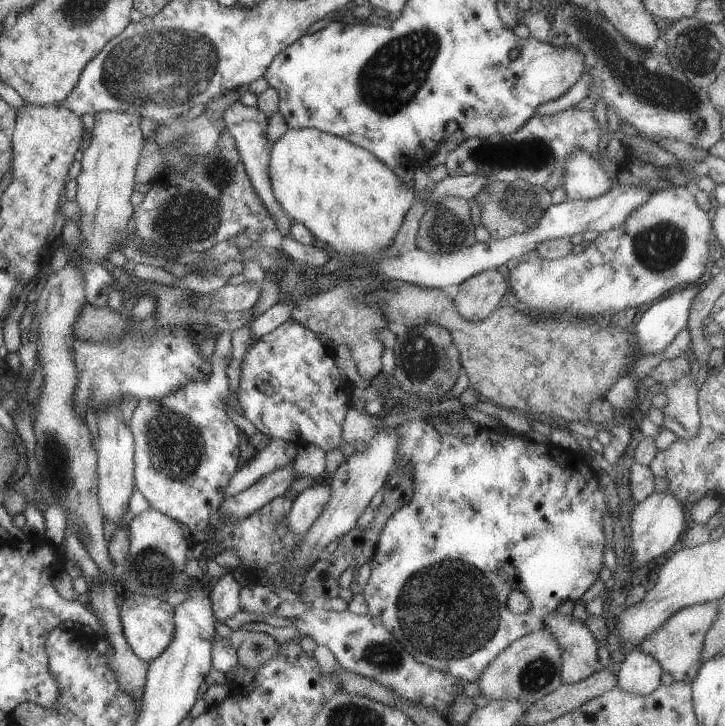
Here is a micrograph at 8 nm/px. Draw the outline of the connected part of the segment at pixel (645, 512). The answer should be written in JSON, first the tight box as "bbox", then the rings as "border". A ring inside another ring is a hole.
{"bbox":[630,491,687,564],"border":[[[653,491],[647,498],[637,503],[630,512],[631,551],[634,564],[645,564],[665,554],[680,538],[679,534],[687,523],[686,507],[671,492]]]}

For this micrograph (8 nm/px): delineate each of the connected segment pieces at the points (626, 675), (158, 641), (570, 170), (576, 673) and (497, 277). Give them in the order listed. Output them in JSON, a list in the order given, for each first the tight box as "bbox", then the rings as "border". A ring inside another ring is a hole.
[{"bbox":[616,648,661,696],"border":[[[633,648],[620,666],[616,686],[625,692],[645,696],[660,685],[661,673],[657,660],[638,648]]]},{"bbox":[118,594,174,663],"border":[[[125,594],[118,609],[120,625],[127,644],[133,654],[149,663],[168,645],[174,633],[173,611],[164,600],[136,594]]]},{"bbox":[562,151,615,199],"border":[[[585,151],[572,152],[563,169],[562,188],[567,199],[594,199],[605,194],[615,180],[609,179],[593,155]]]},{"bbox":[542,610,600,685],"border":[[[555,610],[544,616],[542,627],[548,628],[562,648],[560,681],[563,685],[578,683],[600,668],[597,642],[584,623]]]},{"bbox":[454,269,510,323],"border":[[[489,269],[478,272],[476,275],[466,278],[458,284],[459,290],[455,295],[454,307],[459,316],[472,323],[483,320],[490,312],[500,303],[501,297],[510,293],[509,286],[505,278],[497,271],[497,269]]]}]

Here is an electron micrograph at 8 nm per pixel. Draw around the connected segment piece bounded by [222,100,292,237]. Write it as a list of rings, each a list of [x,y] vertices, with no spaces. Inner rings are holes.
[[[238,100],[230,104],[222,114],[224,128],[229,133],[239,153],[239,158],[243,163],[245,172],[251,181],[251,186],[259,200],[263,203],[266,211],[273,219],[274,225],[280,232],[282,237],[287,237],[290,234],[290,224],[292,218],[283,210],[283,207],[275,200],[274,194],[270,187],[270,180],[268,177],[268,160],[270,155],[270,146],[265,139],[265,132],[267,128],[268,114],[260,111],[256,107],[246,107]]]

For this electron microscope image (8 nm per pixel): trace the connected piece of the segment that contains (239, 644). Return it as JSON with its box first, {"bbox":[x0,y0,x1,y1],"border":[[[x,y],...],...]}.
{"bbox":[228,631,279,668],"border":[[[231,631],[228,638],[231,648],[235,649],[238,663],[245,668],[259,668],[266,660],[275,656],[279,644],[266,633],[255,631]]]}

